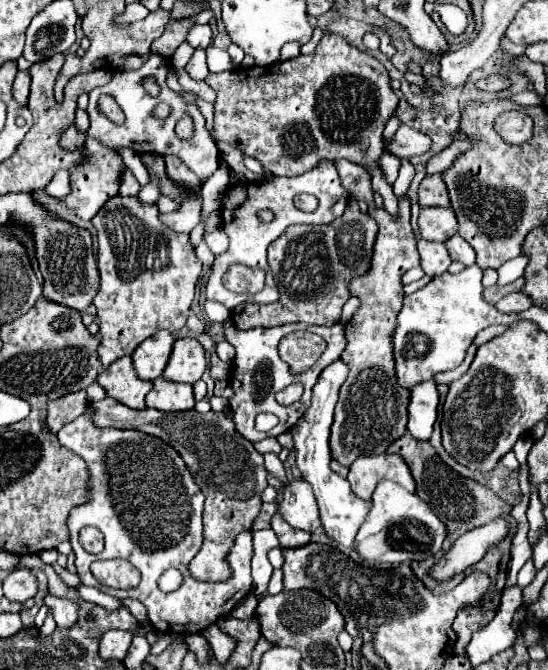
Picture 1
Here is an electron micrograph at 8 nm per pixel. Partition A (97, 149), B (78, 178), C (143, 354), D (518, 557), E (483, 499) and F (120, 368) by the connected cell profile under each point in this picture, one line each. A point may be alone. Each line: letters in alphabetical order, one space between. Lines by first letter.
A B
C
D
E
F

